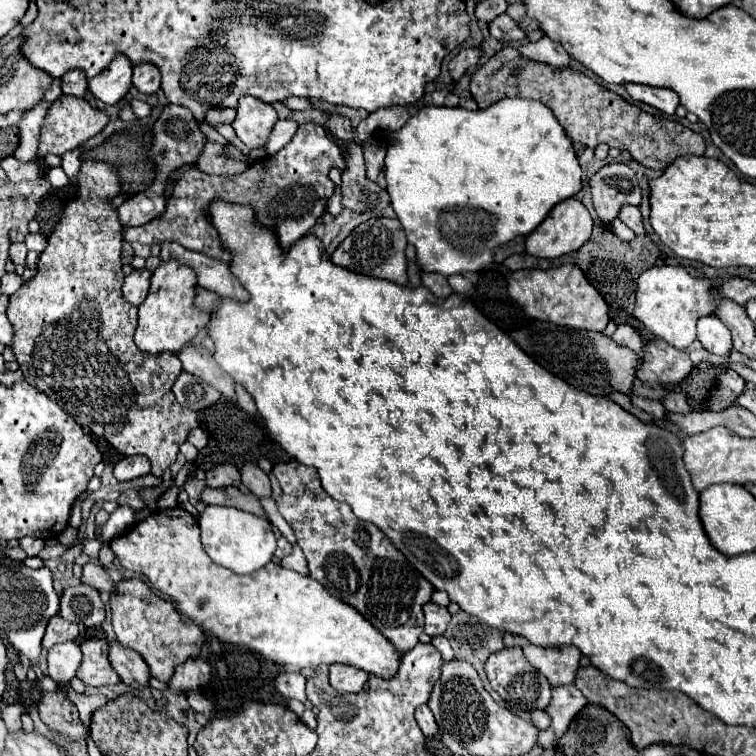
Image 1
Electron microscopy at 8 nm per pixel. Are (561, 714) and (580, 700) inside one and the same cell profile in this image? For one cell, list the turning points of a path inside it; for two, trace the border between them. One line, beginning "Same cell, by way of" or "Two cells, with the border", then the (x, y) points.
Same cell, by way of (570, 707)

